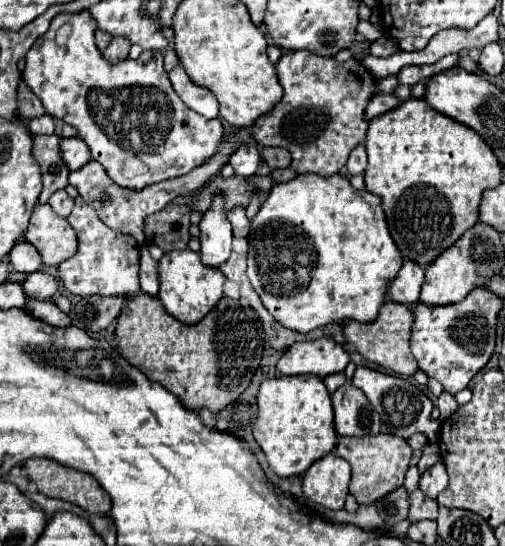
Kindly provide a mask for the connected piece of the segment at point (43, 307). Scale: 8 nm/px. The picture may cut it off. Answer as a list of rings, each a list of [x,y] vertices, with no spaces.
[[[29,299],[25,303],[25,309],[31,317],[47,323],[47,325],[53,325],[53,327],[69,327],[71,325],[71,319],[67,313],[63,313],[53,301],[35,301],[35,299]]]

